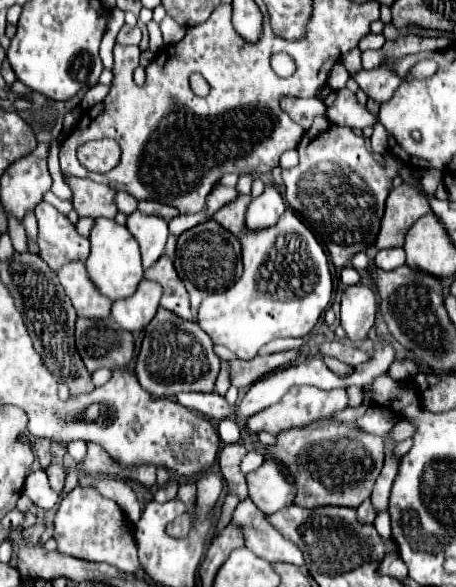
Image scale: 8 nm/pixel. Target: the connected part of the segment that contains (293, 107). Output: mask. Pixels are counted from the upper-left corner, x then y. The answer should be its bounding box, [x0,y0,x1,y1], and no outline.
[280,97,326,129]

